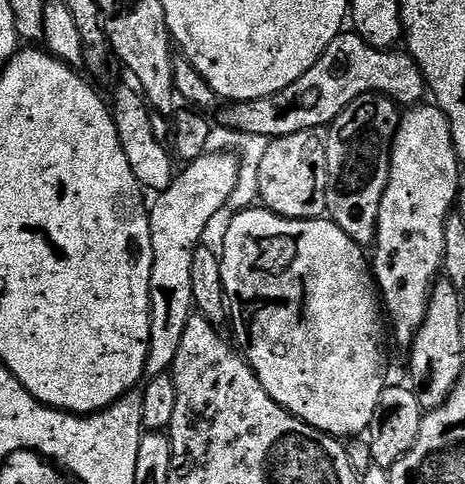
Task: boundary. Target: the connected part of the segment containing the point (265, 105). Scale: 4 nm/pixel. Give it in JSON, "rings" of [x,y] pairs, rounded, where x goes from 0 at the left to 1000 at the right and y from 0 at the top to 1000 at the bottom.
{"rings":[[[740,62],[725,79],[716,79],[716,87],[708,87],[695,118],[665,147],[647,153],[647,161],[639,161],[630,178],[613,178],[613,186],[596,194],[490,213],[490,223],[480,219],[469,225],[469,254],[492,269],[510,269],[518,277],[561,277],[561,285],[585,291],[613,285],[622,277],[701,267],[759,209],[796,190],[809,190],[813,198],[834,198],[858,219],[901,219],[912,213],[910,196],[916,200],[923,184],[918,163],[910,159],[901,132],[884,118],[882,107],[804,99],[787,91],[759,62]]]}

